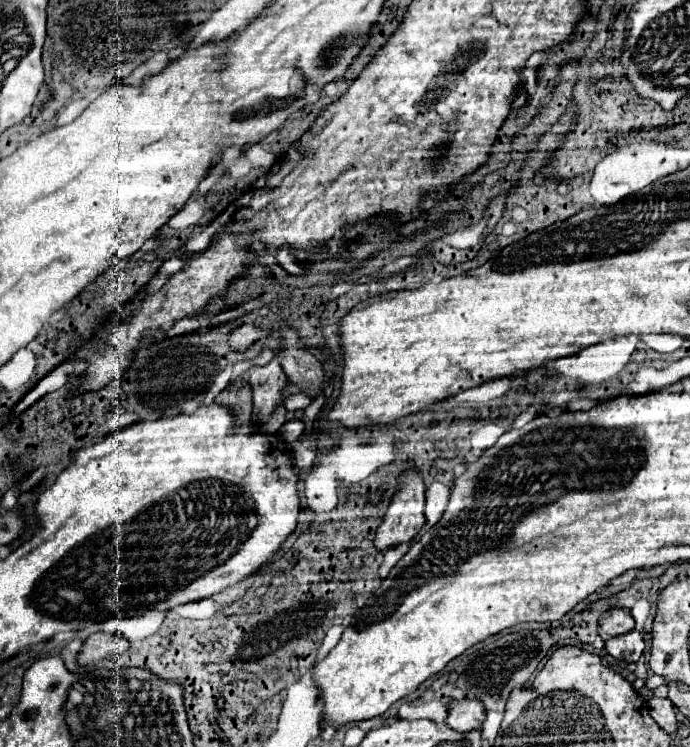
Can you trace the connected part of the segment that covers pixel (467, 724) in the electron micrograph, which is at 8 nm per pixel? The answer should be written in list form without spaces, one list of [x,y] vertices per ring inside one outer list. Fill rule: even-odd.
[[[452,699],[448,705],[446,723],[456,731],[472,731],[482,727],[484,711],[478,699]]]

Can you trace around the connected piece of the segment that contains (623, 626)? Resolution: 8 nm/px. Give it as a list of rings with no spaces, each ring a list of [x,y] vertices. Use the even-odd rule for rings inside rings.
[[[614,607],[614,609],[608,609],[606,613],[600,615],[598,627],[600,627],[602,633],[614,637],[614,635],[622,635],[622,633],[632,631],[634,629],[634,619],[632,619],[628,609]]]

